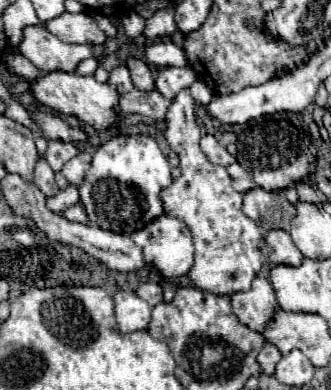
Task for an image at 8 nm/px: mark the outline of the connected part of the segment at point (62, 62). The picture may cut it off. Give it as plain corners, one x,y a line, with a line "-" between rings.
42,24
24,28
24,40
18,52
44,74
54,70
74,72
82,60
92,56
88,44
66,44
52,36

